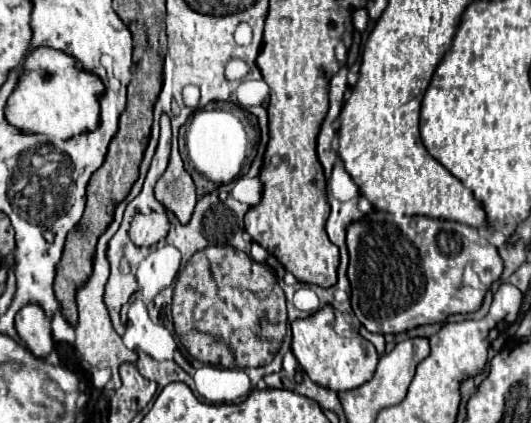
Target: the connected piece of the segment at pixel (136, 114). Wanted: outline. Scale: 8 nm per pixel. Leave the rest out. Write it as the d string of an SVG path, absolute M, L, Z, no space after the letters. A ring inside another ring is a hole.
M127 95L127 109L123 111L123 115L119 117L119 131L113 137L105 163L99 171L95 171L95 175L89 181L87 187L87 207L83 213L81 223L67 235L67 243L65 243L65 251L61 257L61 263L57 267L57 277L55 277L55 295L57 301L61 303L63 315L65 319L75 325L77 321L77 303L75 303L75 291L87 283L89 275L91 275L91 259L95 255L95 245L97 239L105 233L105 229L111 225L113 221L113 209L117 203L121 203L127 193L131 191L133 183L139 177L139 165L141 165L141 157L145 153L145 147L149 143L149 133L151 133L151 123L153 123L153 105L155 105L157 97L129 97Z

